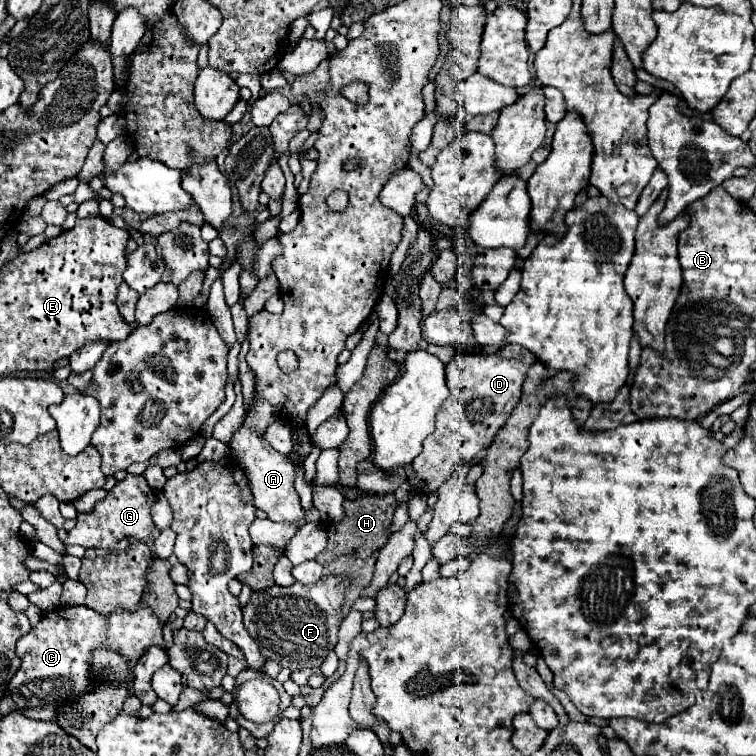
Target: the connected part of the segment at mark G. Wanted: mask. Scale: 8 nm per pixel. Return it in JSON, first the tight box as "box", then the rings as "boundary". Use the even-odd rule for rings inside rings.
{"box":[64,475,156,551],"boundary":[[[126,475],[126,479],[118,481],[108,495],[94,505],[92,511],[80,513],[78,523],[72,531],[68,531],[68,539],[64,545],[82,545],[82,547],[94,547],[104,551],[114,551],[114,545],[124,537],[134,539],[148,539],[154,531],[154,521],[150,517],[150,507],[156,501],[156,493],[148,487],[146,479],[142,475]]]}

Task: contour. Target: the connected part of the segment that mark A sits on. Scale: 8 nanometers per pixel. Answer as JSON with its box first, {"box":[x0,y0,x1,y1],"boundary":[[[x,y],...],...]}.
{"box":[228,395,304,521],"boundary":[[[254,395],[252,405],[244,413],[242,425],[238,427],[238,431],[234,431],[228,447],[232,449],[234,459],[244,469],[252,485],[252,493],[256,497],[256,508],[264,509],[268,513],[268,519],[272,521],[296,521],[304,517],[304,511],[302,511],[298,493],[294,491],[294,463],[286,455],[272,449],[264,437],[264,431],[274,421],[276,421],[276,409],[268,401]]]}

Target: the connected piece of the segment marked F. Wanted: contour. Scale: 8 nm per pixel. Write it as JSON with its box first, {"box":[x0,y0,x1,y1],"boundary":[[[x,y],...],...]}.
{"box":[242,575,346,669],"boundary":[[[330,575],[314,585],[294,583],[290,587],[268,587],[254,591],[250,603],[242,609],[244,627],[260,647],[260,653],[278,665],[296,669],[318,669],[336,645],[336,633],[344,619],[342,603],[346,595],[346,577]]]}

